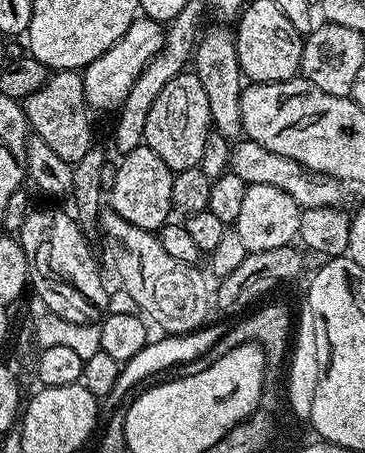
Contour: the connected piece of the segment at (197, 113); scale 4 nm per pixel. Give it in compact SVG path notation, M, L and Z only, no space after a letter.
M191 70L169 80L157 94L144 126L144 145L152 148L174 173L200 167L206 140L211 133L210 105L202 81Z

